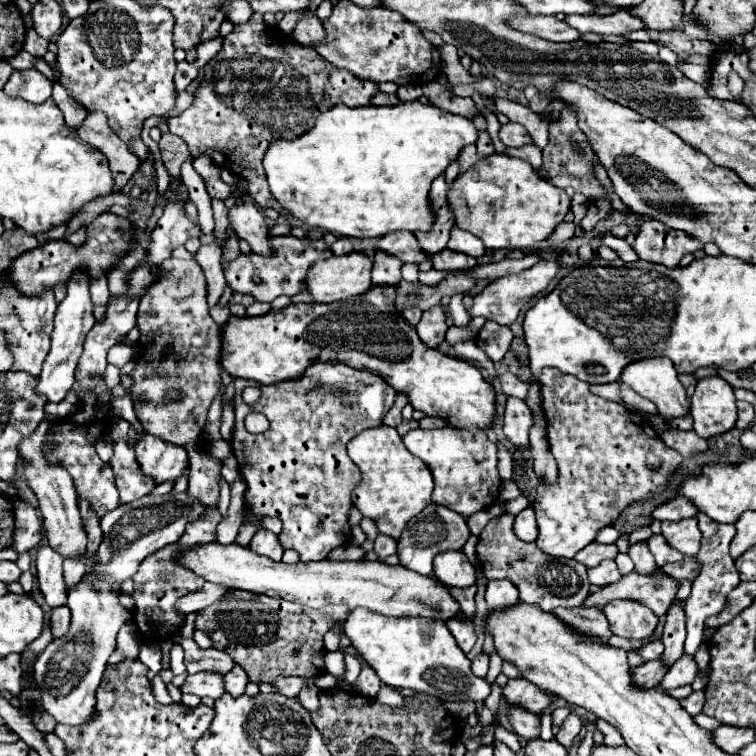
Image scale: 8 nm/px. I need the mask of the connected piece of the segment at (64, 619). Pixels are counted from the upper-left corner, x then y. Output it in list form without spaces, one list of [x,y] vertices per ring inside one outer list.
[[[67,606],[53,608],[53,612],[51,612],[51,630],[53,630],[55,638],[61,638],[61,636],[67,634],[69,622],[71,622],[71,612],[69,612]]]

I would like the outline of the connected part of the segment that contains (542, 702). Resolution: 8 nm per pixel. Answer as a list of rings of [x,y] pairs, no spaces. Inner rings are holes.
[[[525,678],[509,680],[509,684],[503,688],[503,696],[505,696],[507,704],[521,706],[533,714],[541,714],[543,710],[547,710],[551,706],[551,698]]]

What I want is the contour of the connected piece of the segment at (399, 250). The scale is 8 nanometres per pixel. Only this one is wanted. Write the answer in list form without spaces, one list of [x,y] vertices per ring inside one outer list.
[[[391,232],[389,236],[383,236],[375,240],[373,250],[381,250],[389,256],[397,256],[401,262],[423,262],[425,256],[419,250],[417,238],[411,232]]]

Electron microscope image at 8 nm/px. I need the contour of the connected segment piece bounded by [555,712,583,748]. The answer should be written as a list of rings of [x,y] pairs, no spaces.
[[[571,712],[571,714],[563,720],[561,730],[559,730],[559,734],[555,736],[555,740],[559,740],[565,748],[571,748],[571,746],[573,746],[573,740],[579,736],[581,728],[583,728],[581,718],[579,718],[575,712]]]

